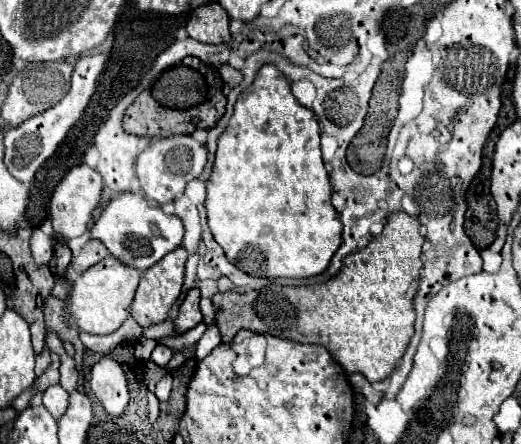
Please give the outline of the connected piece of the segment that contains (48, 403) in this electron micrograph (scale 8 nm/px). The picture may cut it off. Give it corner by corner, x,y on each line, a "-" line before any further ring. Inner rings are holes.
52,385
44,391
44,407
54,415
54,419
60,419
68,409
68,393
60,385

